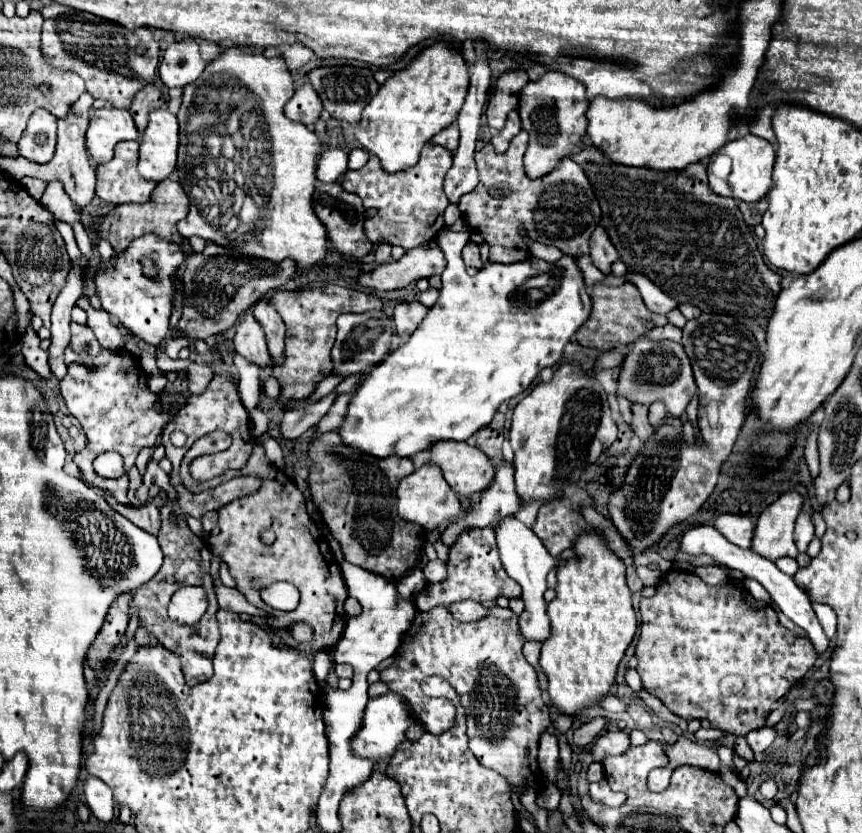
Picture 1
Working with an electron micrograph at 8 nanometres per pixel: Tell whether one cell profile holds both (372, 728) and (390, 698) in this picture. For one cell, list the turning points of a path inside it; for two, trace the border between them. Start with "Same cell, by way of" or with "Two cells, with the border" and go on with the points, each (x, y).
Same cell, by way of (381, 713)

